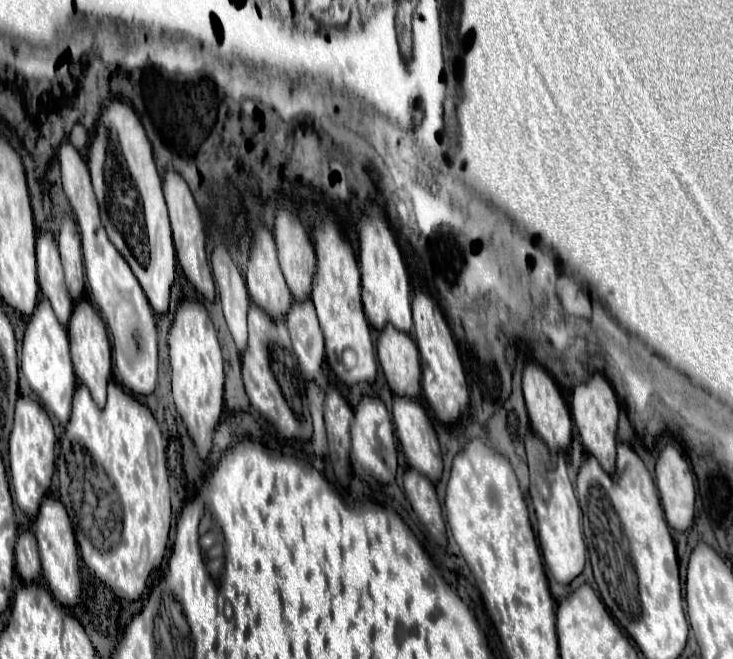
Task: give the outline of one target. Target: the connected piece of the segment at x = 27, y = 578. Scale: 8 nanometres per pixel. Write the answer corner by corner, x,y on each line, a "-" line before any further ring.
30,531
20,533
16,543
16,571
24,583
36,583
40,579
40,559
38,559
38,545

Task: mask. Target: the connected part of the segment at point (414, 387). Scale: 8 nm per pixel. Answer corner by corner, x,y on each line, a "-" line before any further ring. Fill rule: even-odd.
388,325
376,341
378,363
390,391
398,397
416,399
420,395
420,355
410,335

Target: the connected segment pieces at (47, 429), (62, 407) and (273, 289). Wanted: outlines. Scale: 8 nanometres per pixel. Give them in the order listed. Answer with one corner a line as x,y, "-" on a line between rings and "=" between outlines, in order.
20,397
16,401
14,427
8,437
8,461
10,461
10,481
14,491
14,501
32,519
38,515
40,501
50,489
54,475
54,427
48,413
30,397
=
40,299
34,315
28,321
28,327
24,333
24,343
22,343
20,365
22,365
24,377
30,385
30,389
36,393
36,397
60,421
60,425
66,425
70,419
70,405
72,405
72,395
76,389
76,377
74,377
74,369
72,369
72,361
70,361
68,333
54,317
54,311
46,299
=
258,227
256,239
254,239
254,245
250,251
250,261
248,261
248,269
246,269
246,289
248,289
250,301
256,307
260,307
272,321
284,319
294,301
286,287
286,281
282,277
280,265
278,265
278,251
276,251
274,237
266,227

